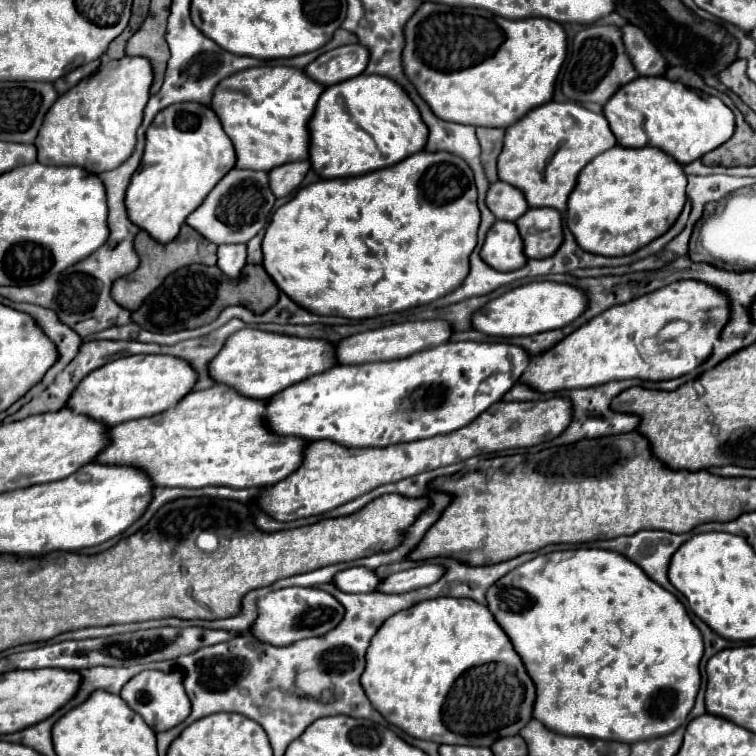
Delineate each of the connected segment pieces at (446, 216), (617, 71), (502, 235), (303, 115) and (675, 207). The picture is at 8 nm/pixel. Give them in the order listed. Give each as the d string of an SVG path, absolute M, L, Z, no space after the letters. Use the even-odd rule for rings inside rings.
M423 150L383 170L375 170L363 176L339 178L339 180L319 180L315 184L301 188L287 204L277 208L275 214L271 216L271 224L267 226L267 232L263 238L263 268L281 292L291 296L291 300L297 306L303 306L305 310L311 310L313 314L343 316L343 318L373 318L373 316L429 304L453 292L455 288L459 288L465 276L469 274L469 254L477 246L479 222L481 222L481 214L477 208L477 188L473 182L473 172L467 166L467 162L463 162L463 158L449 154L449 152L425 152Z
M589 24L581 28L571 42L569 56L561 68L561 92L575 102L605 104L621 86L635 80L635 74L621 40L621 30L617 26Z
M495 222L481 248L481 258L499 272L513 272L527 264L523 242L513 222Z
M261 66L241 70L213 90L211 106L219 116L223 130L233 142L237 168L269 172L275 166L309 158L307 122L315 112L315 104L323 86L289 66Z
M613 146L611 150L599 154L591 160L577 178L575 190L569 196L567 208L567 226L575 236L577 244L591 254L603 256L627 256L643 248L645 244L653 242L661 234L665 234L671 224L677 220L679 212L683 210L687 196L685 196L687 176L683 166L675 162L669 154L659 148L621 148Z

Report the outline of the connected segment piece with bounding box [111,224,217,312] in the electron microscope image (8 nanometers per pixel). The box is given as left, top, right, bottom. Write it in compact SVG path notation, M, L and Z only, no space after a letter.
M183 224L179 236L177 236L173 242L165 244L165 246L159 244L159 242L155 242L147 232L141 230L141 232L135 236L135 252L137 252L137 256L139 256L139 260L141 260L139 266L137 266L137 270L131 272L123 282L117 280L117 282L113 284L113 290L111 290L113 300L115 300L119 306L127 308L129 312L137 310L137 308L143 304L143 300L145 300L159 284L163 284L163 280L165 280L171 272L175 272L175 270L179 270L179 268L183 268L183 266L191 266L191 264L215 266L215 262L217 262L217 244L209 242L207 238L203 238L197 230L193 230L193 228L187 226L187 224Z

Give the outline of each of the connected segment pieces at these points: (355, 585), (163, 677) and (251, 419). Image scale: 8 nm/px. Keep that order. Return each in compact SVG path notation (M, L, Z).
M347 568L335 574L333 584L343 592L371 592L377 588L379 578L369 568Z
M143 670L135 678L127 682L121 690L121 698L135 710L155 732L165 732L181 724L189 712L191 712L191 702L185 694L183 688L183 676L179 672L161 672L161 670Z
M221 384L191 392L163 414L109 428L109 444L93 462L145 470L155 488L261 488L277 484L299 468L307 442L269 432L263 420L265 404L267 400L245 398Z

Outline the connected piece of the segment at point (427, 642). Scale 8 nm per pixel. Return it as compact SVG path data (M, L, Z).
M433 598L423 600L403 612L393 614L389 620L383 622L383 626L377 630L377 634L371 638L369 650L367 650L367 664L365 674L361 676L361 686L375 706L375 710L393 726L403 730L405 734L419 738L419 740L431 740L437 744L467 744L467 746L491 746L495 740L505 736L515 736L533 716L533 702L535 702L535 684L529 678L519 654L515 652L509 636L501 630L501 626L495 622L493 614L487 606L477 604L475 600L457 600L457 598Z

